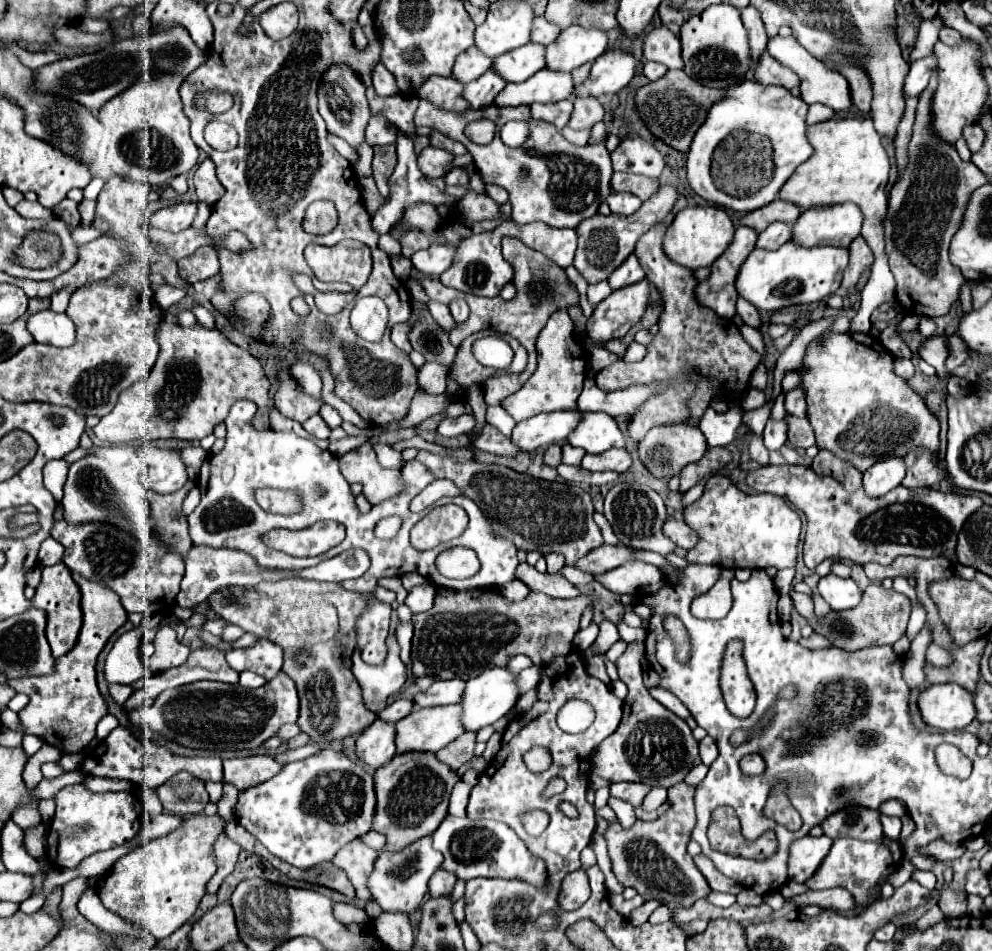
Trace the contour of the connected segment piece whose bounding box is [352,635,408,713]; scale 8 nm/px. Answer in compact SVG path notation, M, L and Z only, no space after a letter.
M388 635L388 657L382 665L366 665L360 655L352 655L352 673L362 689L364 705L374 713L380 713L388 705L388 697L402 691L408 671L406 665L400 661L400 647L394 635Z

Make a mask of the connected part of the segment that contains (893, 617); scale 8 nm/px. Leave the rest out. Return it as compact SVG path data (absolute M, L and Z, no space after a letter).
M872 583L864 595L858 607L848 609L848 611L834 611L824 619L818 619L814 613L814 603L810 599L810 595L806 593L796 593L790 591L792 603L796 607L796 611L804 617L808 617L814 625L814 631L828 637L832 641L834 647L844 649L844 651L858 651L864 647L872 647L872 645L894 645L906 631L906 623L910 617L910 599L902 593L896 593L894 589L884 589L878 583Z

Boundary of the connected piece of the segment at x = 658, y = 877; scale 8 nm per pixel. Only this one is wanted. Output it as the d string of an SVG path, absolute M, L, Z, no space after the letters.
M686 783L672 785L672 789L668 789L668 799L672 801L672 807L662 817L654 821L636 821L630 829L624 829L620 823L610 823L604 837L612 859L612 871L620 885L634 887L646 901L656 899L668 909L692 907L710 893L704 875L700 875L686 851L690 833L696 825L694 787Z

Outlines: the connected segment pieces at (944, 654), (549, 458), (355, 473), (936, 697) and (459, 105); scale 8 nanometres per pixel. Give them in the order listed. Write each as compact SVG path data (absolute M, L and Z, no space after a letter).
M930 645L928 647L928 651L926 651L926 661L930 661L932 665L936 665L936 667L946 667L946 665L950 665L952 663L952 657L950 657L950 653L948 651L944 651L940 645Z
M550 445L544 453L544 463L552 465L552 467L558 467L560 465L560 457L562 457L562 449L558 445Z
M364 443L360 449L352 449L346 455L338 457L338 463L340 473L348 483L364 485L364 497L372 505L382 503L402 491L400 469L382 467L370 443Z
M956 683L930 685L918 695L922 721L936 731L960 731L974 717L974 697Z
M430 77L424 85L420 85L416 97L426 97L444 111L464 111L468 109L468 103L462 99L462 91L464 85L452 77Z

